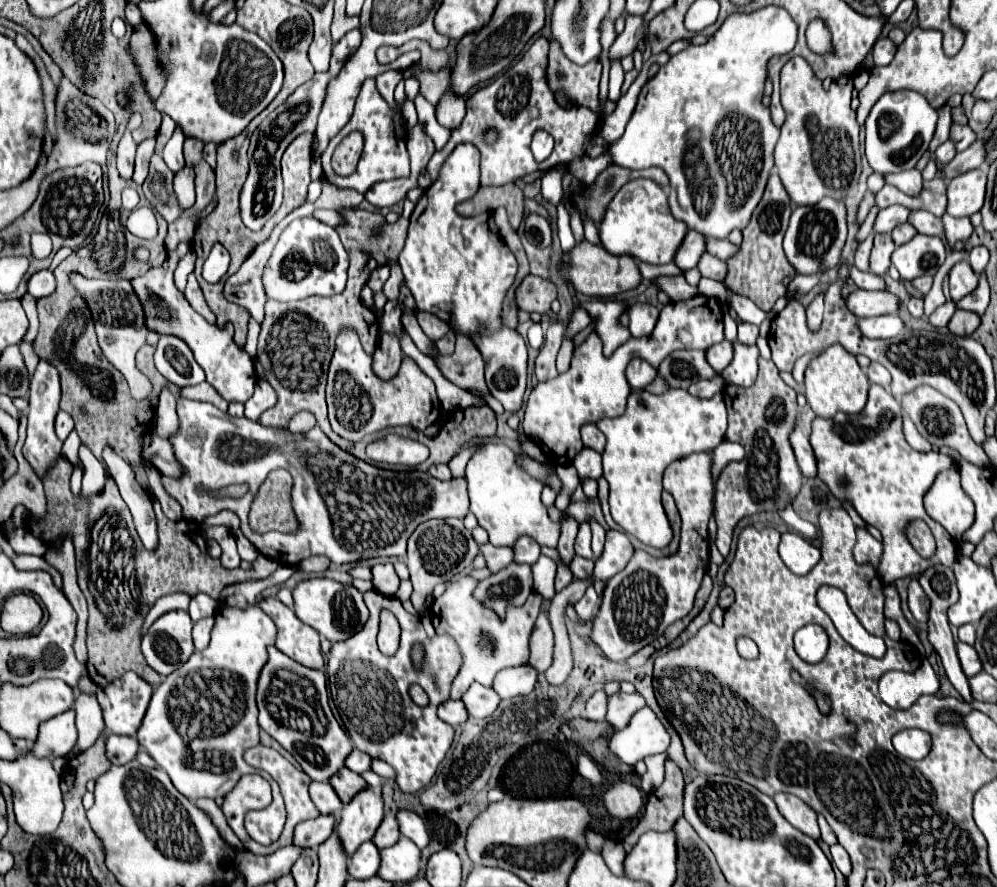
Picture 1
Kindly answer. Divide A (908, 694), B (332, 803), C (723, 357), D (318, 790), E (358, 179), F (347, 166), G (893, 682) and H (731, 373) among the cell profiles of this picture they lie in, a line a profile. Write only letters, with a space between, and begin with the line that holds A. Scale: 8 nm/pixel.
A G
B D
C
E
F
H

